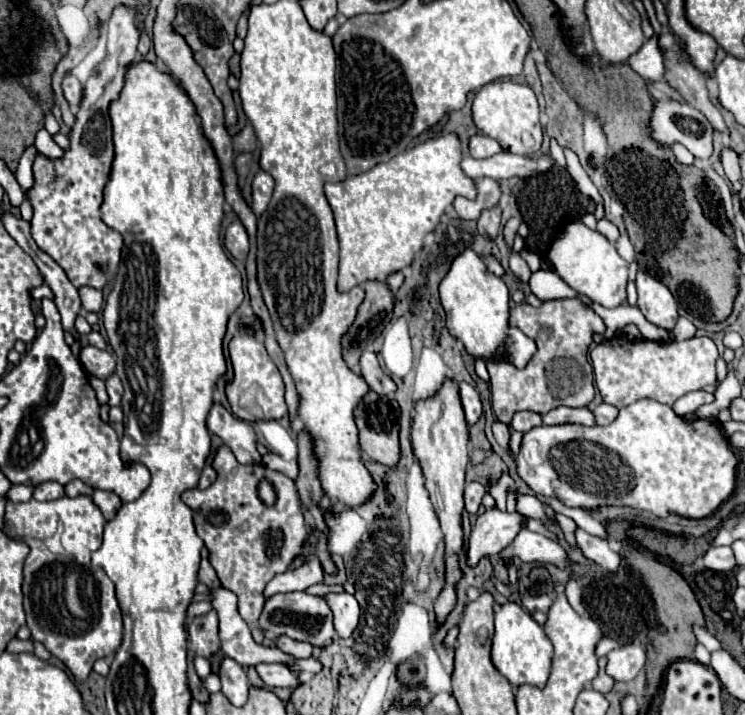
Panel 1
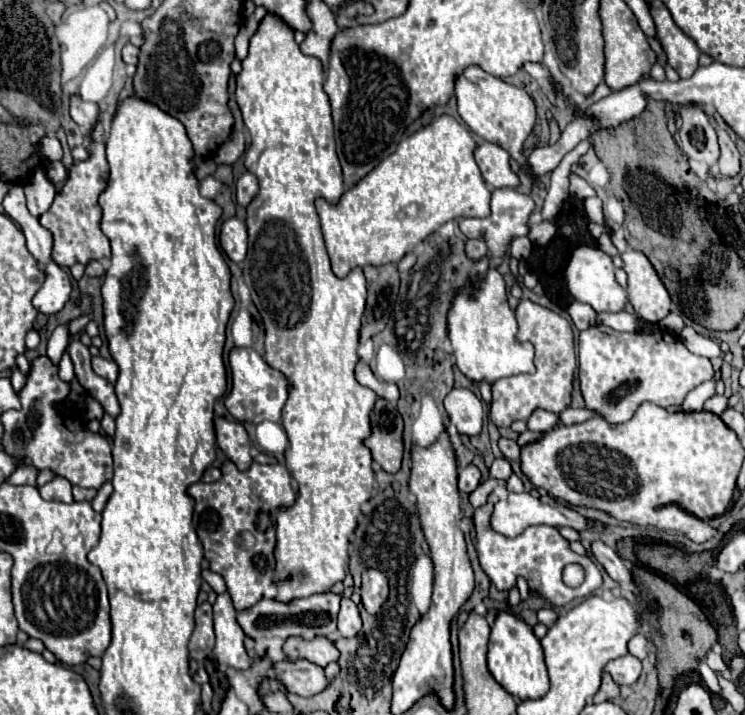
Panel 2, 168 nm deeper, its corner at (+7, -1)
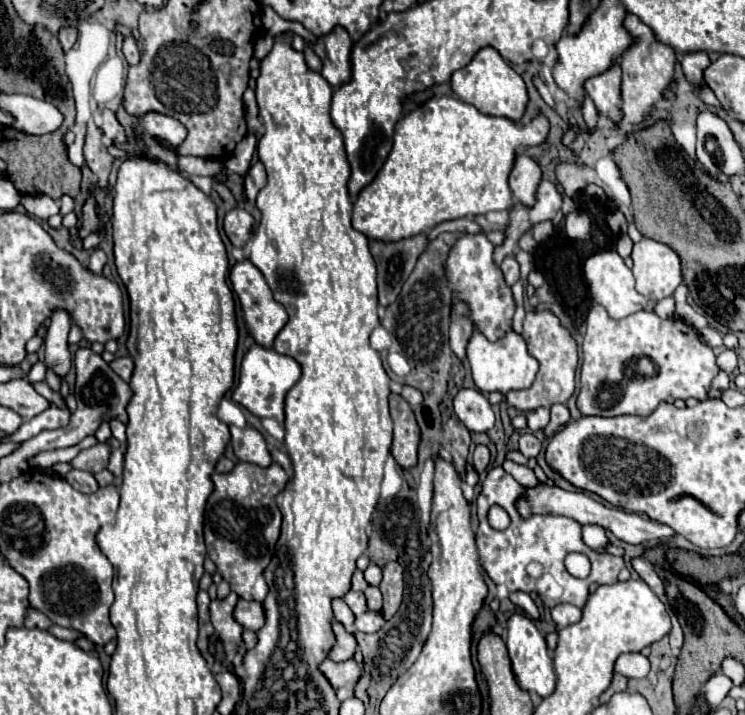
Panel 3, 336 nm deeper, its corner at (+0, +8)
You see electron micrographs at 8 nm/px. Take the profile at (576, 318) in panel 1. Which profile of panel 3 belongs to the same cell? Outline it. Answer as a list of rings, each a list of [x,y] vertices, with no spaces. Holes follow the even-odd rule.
[[[527,311],[523,319],[523,335],[529,339],[529,353],[539,361],[539,373],[531,387],[521,391],[509,391],[505,401],[517,411],[531,411],[537,407],[551,407],[555,403],[565,403],[575,391],[575,373],[577,373],[577,343],[569,329],[565,329],[559,317],[549,311]]]

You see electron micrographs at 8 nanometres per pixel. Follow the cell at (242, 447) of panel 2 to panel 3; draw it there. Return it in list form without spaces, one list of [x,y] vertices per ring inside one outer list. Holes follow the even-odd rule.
[[[231,425],[231,443],[233,443],[233,451],[235,457],[239,461],[247,461],[247,463],[255,463],[259,467],[269,467],[271,465],[271,457],[269,457],[269,449],[267,443],[263,439],[263,435],[253,429],[253,427],[235,427]]]

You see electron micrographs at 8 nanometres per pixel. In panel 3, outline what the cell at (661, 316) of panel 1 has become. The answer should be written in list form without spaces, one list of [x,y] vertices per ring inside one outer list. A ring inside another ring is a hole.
[[[641,239],[633,245],[631,259],[637,291],[651,301],[671,297],[683,281],[677,253],[659,241]]]

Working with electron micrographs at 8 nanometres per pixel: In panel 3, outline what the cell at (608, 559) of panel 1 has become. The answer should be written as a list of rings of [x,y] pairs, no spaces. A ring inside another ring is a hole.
[[[633,557],[633,559],[631,559],[631,567],[633,567],[633,571],[655,591],[655,595],[663,597],[663,581],[659,579],[659,575],[655,573],[655,569],[653,569],[651,563],[647,563],[647,561],[641,559],[641,557]]]

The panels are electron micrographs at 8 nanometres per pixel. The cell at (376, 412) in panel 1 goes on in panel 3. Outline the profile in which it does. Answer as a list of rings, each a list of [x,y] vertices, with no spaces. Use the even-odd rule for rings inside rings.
[[[389,395],[389,407],[391,407],[391,419],[393,419],[393,443],[391,443],[391,455],[395,461],[409,469],[417,463],[417,445],[419,445],[419,427],[413,417],[413,411],[409,403],[397,395]]]

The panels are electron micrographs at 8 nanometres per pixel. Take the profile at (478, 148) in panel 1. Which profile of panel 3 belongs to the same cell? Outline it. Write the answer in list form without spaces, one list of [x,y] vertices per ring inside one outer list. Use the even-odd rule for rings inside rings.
[[[517,149],[515,163],[513,163],[513,169],[509,175],[509,187],[513,191],[515,201],[531,207],[539,181],[541,181],[539,165],[531,157],[527,157],[521,149]]]

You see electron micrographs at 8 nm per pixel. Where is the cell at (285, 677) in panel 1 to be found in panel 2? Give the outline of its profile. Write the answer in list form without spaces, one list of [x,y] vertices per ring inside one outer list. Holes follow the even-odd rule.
[[[282,660],[274,664],[274,674],[280,684],[286,686],[288,692],[298,696],[316,696],[318,692],[326,690],[330,684],[324,668],[308,662],[308,660]]]

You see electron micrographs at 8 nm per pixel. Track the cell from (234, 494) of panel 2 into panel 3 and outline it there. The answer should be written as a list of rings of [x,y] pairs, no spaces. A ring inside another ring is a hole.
[[[237,463],[229,473],[213,473],[215,485],[205,509],[205,545],[207,555],[215,561],[217,571],[229,581],[231,591],[241,599],[262,602],[269,592],[263,575],[269,565],[281,531],[281,511],[275,503],[277,493],[289,483],[289,475],[277,463],[259,467],[253,463]]]

